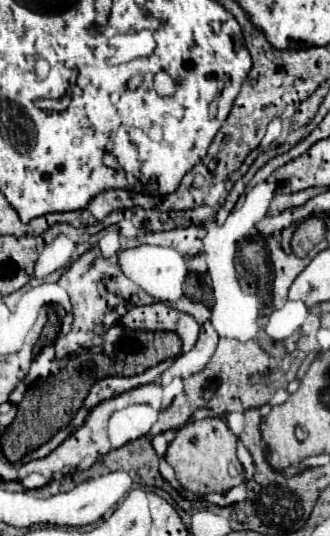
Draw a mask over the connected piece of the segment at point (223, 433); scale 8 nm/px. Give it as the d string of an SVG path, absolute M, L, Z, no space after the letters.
M201 419L183 425L171 441L165 461L173 467L177 481L183 489L205 497L207 493L227 493L231 487L245 481L243 467L235 455L237 437L231 433L223 419Z

